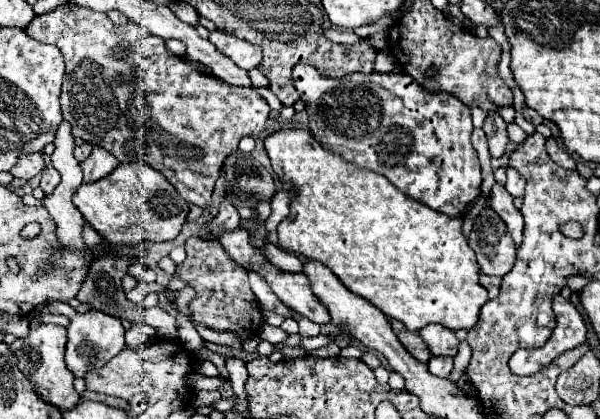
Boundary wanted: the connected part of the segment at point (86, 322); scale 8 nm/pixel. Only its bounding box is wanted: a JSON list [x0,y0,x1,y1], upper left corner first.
[37,301,124,377]

